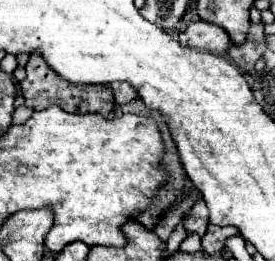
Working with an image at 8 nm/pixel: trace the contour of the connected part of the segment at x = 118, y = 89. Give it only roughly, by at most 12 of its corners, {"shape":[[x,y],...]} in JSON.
{"shape":[[128,82],[110,84],[116,106],[136,98],[136,90]]}

